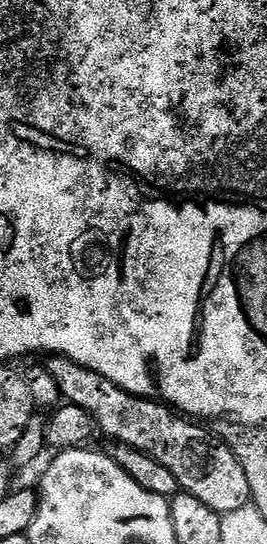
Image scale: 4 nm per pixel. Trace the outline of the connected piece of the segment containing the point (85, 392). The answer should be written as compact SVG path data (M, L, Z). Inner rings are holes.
M49 359L44 367L59 383L62 398L75 407L83 407L93 416L96 428L101 429L122 446L129 446L157 460L175 475L180 488L186 493L203 499L211 511L226 514L248 506L251 498L247 475L235 455L212 432L200 429L200 424L178 415L170 406L148 397L136 397L123 391L115 383L103 379L103 375L92 373L76 365L74 361Z

